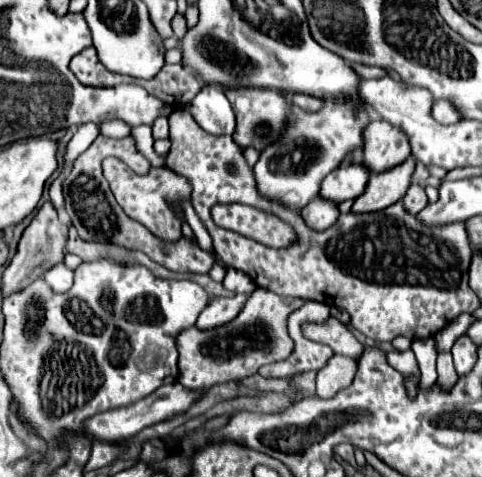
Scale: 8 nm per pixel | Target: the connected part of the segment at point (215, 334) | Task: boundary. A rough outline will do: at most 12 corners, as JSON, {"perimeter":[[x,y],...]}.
{"perimeter":[[257,287],[227,325],[179,333],[179,383],[205,391],[293,351],[301,299]]}

